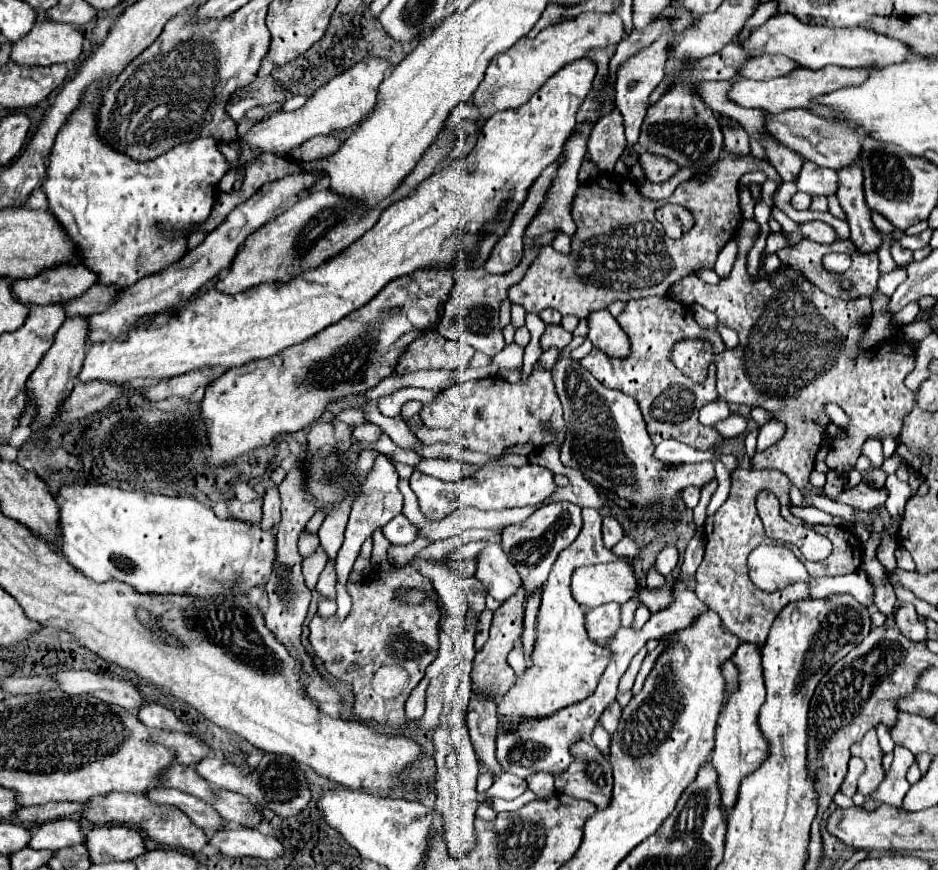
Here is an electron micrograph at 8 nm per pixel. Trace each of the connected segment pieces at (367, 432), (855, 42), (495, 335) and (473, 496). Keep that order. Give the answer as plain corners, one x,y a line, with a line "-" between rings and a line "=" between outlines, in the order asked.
364,422
364,424
358,424
354,426
352,430
352,436
358,438
358,440
366,440
366,442
376,442
380,438
380,428
372,422
=
792,14
772,16
766,20
760,28
752,30
750,38
744,42
744,46
754,54
784,54
792,60
796,60
800,66
810,70
820,70
828,64
836,64
842,68
864,68
864,66
888,66
902,60
908,60
910,48
908,44
902,44
900,40
894,40
890,36
882,36
874,30
864,28
828,28
818,24
804,24
=
554,232
552,234
546,234
538,240
536,248
528,254
524,254
524,260
508,274
488,274
484,268
476,268
476,270
458,270
454,274
454,286
452,286
452,292
450,292
450,298
448,302
444,304
444,310
442,310
442,318
436,326
436,332
440,336
444,336
446,340
456,340
456,342
466,342
470,344
474,350
478,352
484,352
486,356
496,356
504,346
504,336
502,336
502,330
500,330
500,320
498,320
498,306
500,302
504,300
506,296
506,290
508,286
516,284
522,280
524,276
524,270
526,266
536,258
538,254
538,248
542,244
550,244
554,238
=
528,464
524,468
482,468
460,482
442,482
434,476
414,472
410,478
410,488
418,496
420,508
430,520
442,520
444,516
464,506
472,506
478,510
538,506
558,490
554,482
554,472
538,464

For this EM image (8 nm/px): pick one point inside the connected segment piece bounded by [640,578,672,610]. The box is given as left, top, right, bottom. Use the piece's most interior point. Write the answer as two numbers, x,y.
656,599

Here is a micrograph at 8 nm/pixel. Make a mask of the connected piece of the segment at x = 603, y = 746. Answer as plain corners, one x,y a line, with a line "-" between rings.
596,724
594,732
592,732
592,742
594,742
594,746
596,746
602,754
610,756
610,736
606,734
606,730
604,730
600,724

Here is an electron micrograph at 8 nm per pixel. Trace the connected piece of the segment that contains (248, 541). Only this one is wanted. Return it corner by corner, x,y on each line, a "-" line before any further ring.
70,484
64,486
60,490
64,502
60,506
60,526
62,526
62,554
64,558
84,576
92,578
94,582
106,582
106,580
120,580
130,584
136,592
142,594
160,594
160,596
168,596
168,594
188,594
188,596
198,596
198,598
206,598
206,596
230,596
234,592
248,592
246,588
254,588
258,584
264,584
274,568
274,560
276,560
276,530
278,526
264,530
260,524
250,524
250,522
242,522
236,518
220,518
214,514
212,508
208,508
206,504
198,502
196,498
190,496
162,496
162,494
150,494
150,492
124,492
120,488
108,486
108,484

